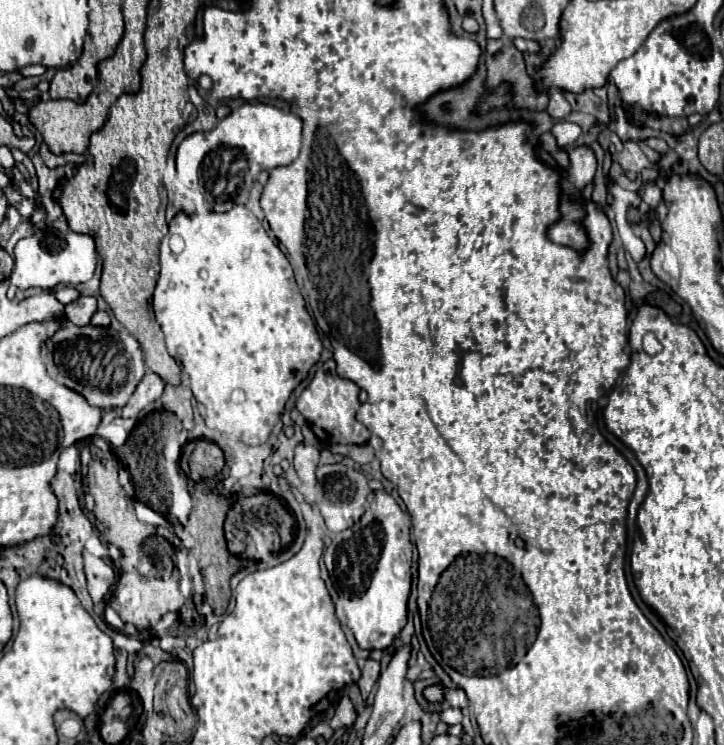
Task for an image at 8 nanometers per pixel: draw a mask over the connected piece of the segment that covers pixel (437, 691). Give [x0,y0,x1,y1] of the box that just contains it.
[424,683,446,703]

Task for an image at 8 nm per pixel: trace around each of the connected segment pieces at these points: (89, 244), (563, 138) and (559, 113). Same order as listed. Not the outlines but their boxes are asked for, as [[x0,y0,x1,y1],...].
[[10,231,96,289],[552,121,580,147],[546,89,570,119]]

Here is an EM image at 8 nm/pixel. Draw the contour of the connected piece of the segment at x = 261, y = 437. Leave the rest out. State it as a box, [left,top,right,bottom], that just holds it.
[152,205,323,445]

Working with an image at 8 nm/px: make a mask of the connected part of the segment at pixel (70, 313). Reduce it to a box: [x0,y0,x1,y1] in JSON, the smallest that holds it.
[66,297,96,325]

